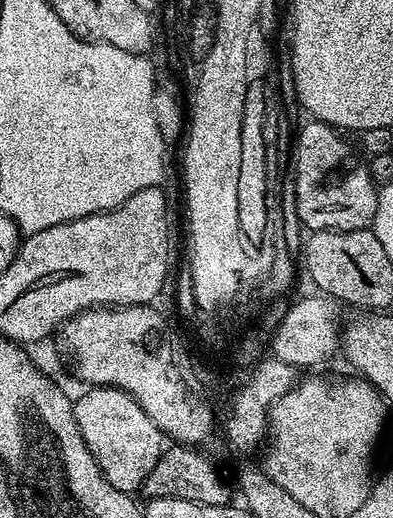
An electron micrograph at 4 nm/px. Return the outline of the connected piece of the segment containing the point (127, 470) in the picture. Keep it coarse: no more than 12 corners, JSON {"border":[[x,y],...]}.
{"border":[[128,392],[74,402],[80,436],[112,488],[141,491],[162,431]]}

